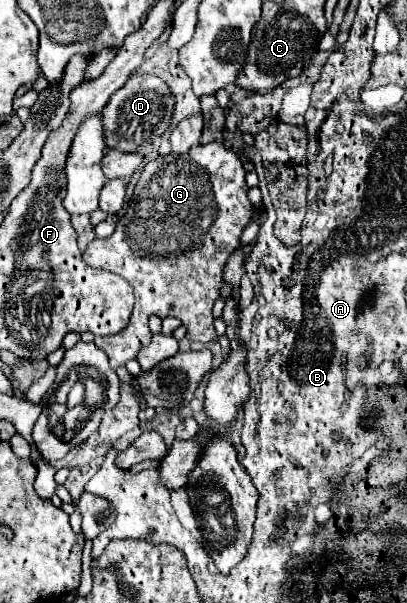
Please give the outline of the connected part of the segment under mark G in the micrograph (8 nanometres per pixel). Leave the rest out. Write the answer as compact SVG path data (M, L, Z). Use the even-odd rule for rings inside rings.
M224 141L194 145L186 155L164 155L154 161L148 161L142 167L142 175L136 183L130 201L120 211L120 219L116 223L114 233L108 239L94 239L88 245L88 249L84 251L84 263L124 277L132 285L136 295L128 327L112 337L96 337L96 345L100 345L100 349L108 353L112 369L118 369L120 365L126 365L126 361L136 359L136 353L150 343L150 315L178 317L188 329L188 341L206 343L216 339L212 305L220 297L220 285L224 283L222 269L230 253L240 247L238 239L242 229L248 221L256 217L256 211L246 197L248 185L244 175L246 171L242 167L242 159Z

